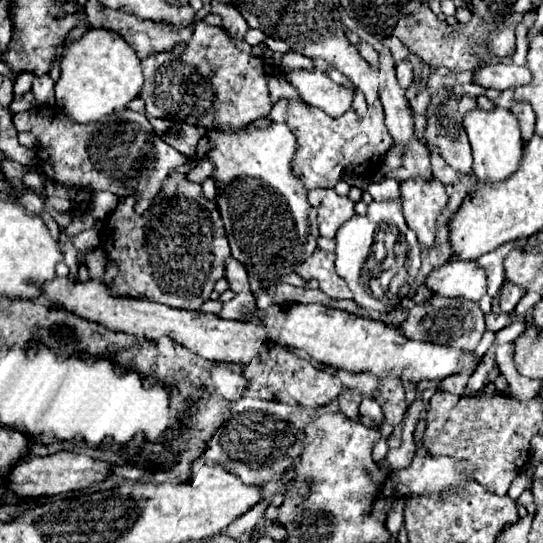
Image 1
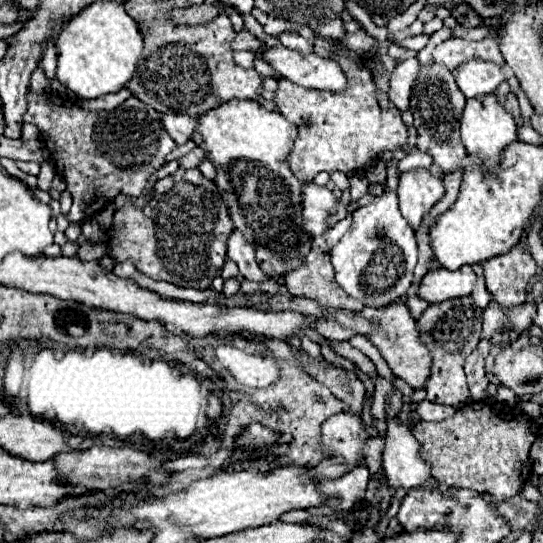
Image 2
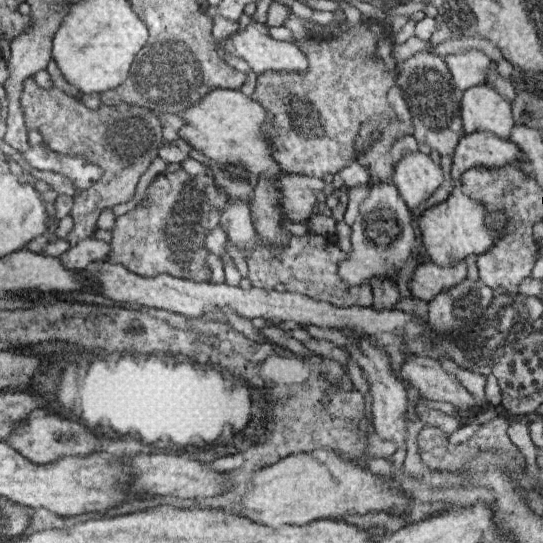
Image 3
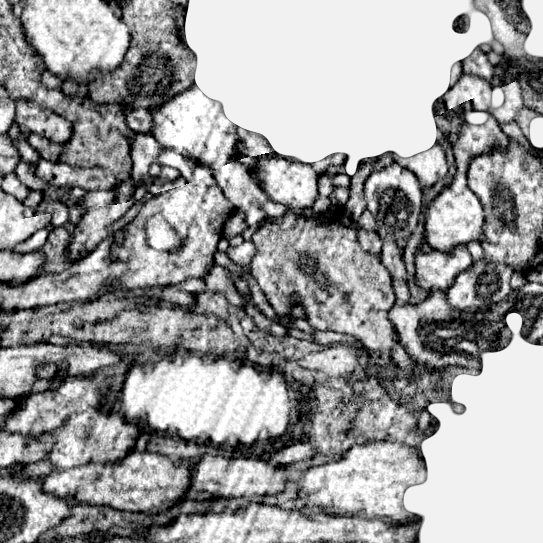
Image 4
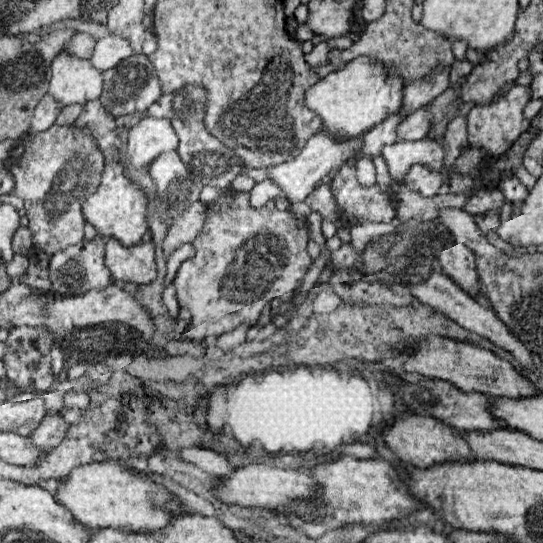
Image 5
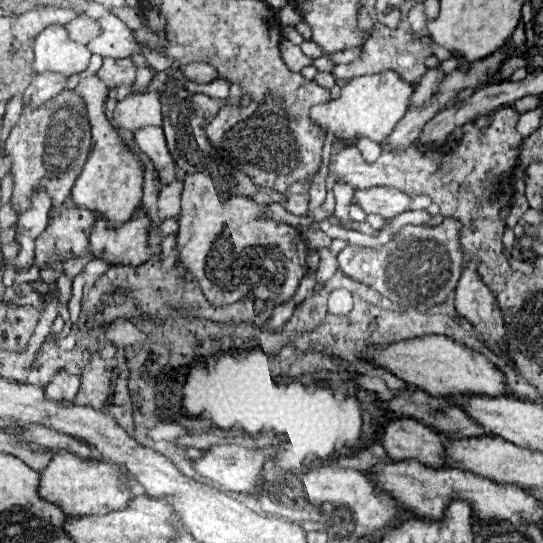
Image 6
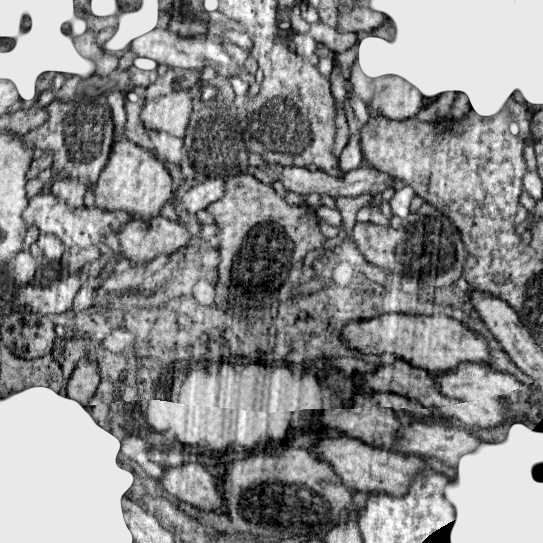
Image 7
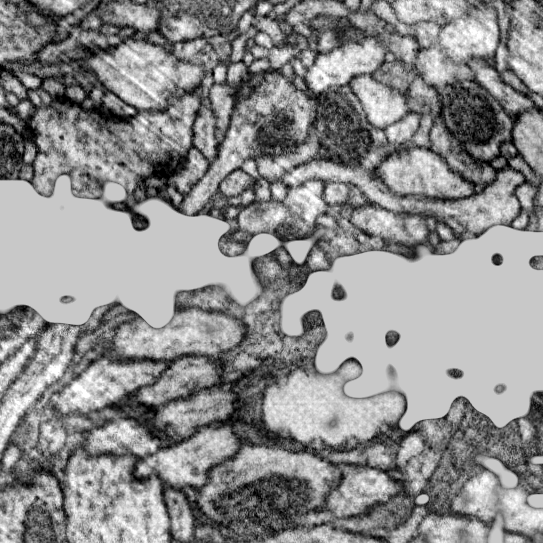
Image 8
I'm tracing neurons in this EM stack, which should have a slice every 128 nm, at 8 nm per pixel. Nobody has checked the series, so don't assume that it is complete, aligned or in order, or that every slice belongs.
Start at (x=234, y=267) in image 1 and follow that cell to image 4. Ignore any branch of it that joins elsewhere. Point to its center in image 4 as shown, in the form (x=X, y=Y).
(x=238, y=182)

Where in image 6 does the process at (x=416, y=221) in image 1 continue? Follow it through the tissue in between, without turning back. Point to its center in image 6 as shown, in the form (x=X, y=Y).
(x=136, y=110)

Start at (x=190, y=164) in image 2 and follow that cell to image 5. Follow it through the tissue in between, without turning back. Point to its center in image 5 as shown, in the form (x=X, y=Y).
(x=414, y=126)

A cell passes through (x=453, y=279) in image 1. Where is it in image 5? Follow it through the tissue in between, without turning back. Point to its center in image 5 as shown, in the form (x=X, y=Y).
(x=135, y=265)

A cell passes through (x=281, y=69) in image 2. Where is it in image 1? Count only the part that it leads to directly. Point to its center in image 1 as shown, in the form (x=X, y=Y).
(x=316, y=88)

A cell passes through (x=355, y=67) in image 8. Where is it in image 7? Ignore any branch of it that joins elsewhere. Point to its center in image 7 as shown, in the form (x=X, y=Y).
(x=162, y=45)

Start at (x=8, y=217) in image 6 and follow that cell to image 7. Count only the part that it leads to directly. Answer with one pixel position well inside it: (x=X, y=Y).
(x=80, y=227)

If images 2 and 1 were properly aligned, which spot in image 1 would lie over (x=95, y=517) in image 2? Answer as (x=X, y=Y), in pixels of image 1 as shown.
(x=91, y=528)

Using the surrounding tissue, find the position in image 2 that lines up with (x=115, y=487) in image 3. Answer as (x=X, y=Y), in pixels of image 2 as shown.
(x=115, y=487)

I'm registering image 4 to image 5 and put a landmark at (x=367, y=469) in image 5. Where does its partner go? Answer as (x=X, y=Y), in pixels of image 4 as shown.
(x=178, y=461)

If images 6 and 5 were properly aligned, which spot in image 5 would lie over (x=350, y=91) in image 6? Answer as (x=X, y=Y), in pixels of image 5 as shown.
(x=354, y=71)

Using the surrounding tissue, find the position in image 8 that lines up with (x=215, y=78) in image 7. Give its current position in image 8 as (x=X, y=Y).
(x=342, y=80)

